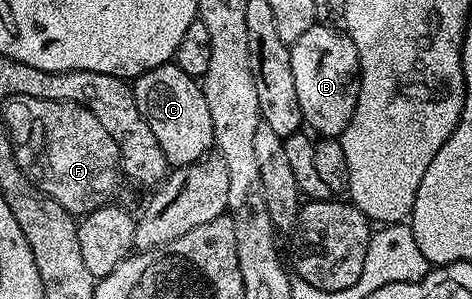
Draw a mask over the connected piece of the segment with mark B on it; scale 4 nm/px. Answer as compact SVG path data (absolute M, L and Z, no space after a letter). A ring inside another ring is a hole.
M316 24L301 36L301 40L290 43L293 80L297 84L297 100L301 104L303 121L324 138L339 138L344 128L353 120L359 95L359 57L353 40L342 29L331 24Z

